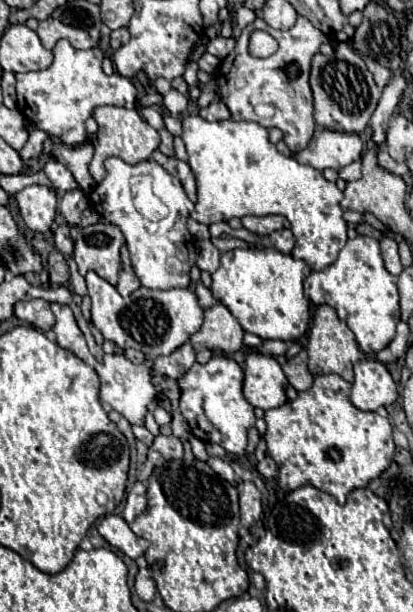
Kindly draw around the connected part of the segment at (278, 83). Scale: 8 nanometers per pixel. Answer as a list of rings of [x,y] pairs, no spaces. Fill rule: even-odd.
[[[259,17],[253,23],[249,23],[235,43],[233,65],[225,67],[225,59],[223,59],[215,75],[217,81],[221,83],[221,101],[229,107],[231,117],[235,121],[257,121],[259,125],[267,129],[271,127],[281,129],[283,141],[289,145],[293,153],[307,147],[307,143],[311,141],[315,133],[313,95],[309,89],[309,69],[311,69],[313,55],[319,51],[319,45],[325,39],[327,37],[303,17],[299,17],[289,31],[277,31]],[[255,29],[263,29],[277,39],[279,49],[275,55],[267,59],[255,59],[249,55],[247,43],[249,43],[251,31]]]

